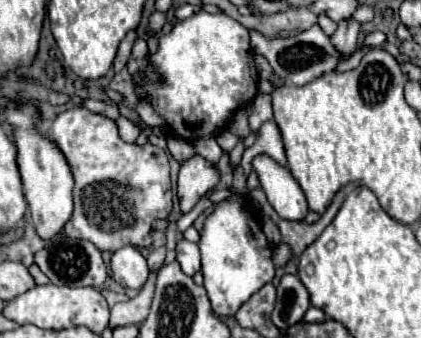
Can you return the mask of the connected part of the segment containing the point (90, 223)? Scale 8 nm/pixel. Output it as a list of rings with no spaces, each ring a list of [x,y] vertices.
[[[73,108],[57,114],[47,130],[47,140],[55,142],[57,148],[67,158],[71,166],[75,186],[73,186],[73,200],[75,210],[65,228],[69,238],[81,238],[93,242],[101,252],[113,254],[123,246],[147,248],[153,244],[153,222],[167,220],[173,210],[173,194],[171,194],[171,174],[169,174],[169,158],[165,150],[153,144],[135,144],[123,142],[119,136],[117,122],[107,118],[105,114],[89,112],[87,108]]]

